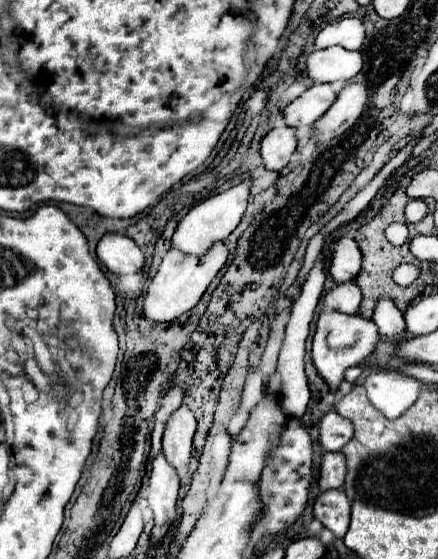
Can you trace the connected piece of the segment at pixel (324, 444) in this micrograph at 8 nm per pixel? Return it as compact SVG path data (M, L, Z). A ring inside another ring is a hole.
M329 410L319 422L319 444L323 450L339 452L351 440L351 434L351 422L347 422L347 418L339 416L335 410Z

